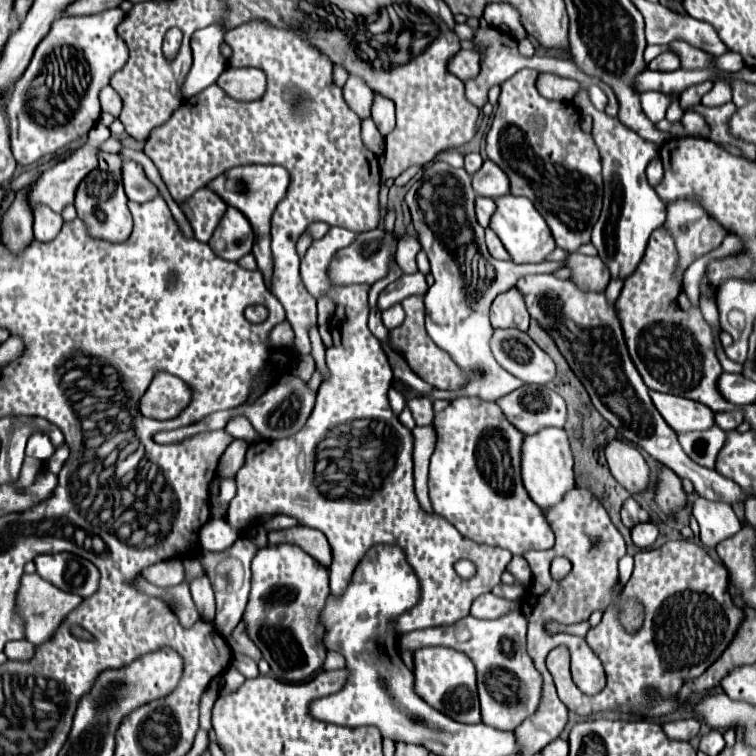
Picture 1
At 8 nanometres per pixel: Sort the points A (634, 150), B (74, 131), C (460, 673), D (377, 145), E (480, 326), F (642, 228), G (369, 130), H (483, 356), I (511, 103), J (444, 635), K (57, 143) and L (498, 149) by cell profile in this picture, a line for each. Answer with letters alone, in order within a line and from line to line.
A F
B K
C
D G
E H
I L
J

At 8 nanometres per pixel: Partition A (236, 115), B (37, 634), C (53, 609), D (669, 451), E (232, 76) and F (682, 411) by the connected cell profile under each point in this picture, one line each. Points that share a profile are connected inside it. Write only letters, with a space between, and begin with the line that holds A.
A
B C
D
E
F

